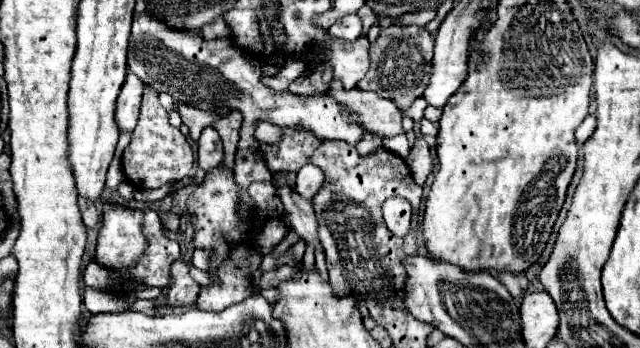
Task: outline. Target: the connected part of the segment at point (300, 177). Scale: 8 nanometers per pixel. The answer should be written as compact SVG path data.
M310 162L296 172L296 192L306 200L312 200L318 194L322 182L324 182L324 172Z

